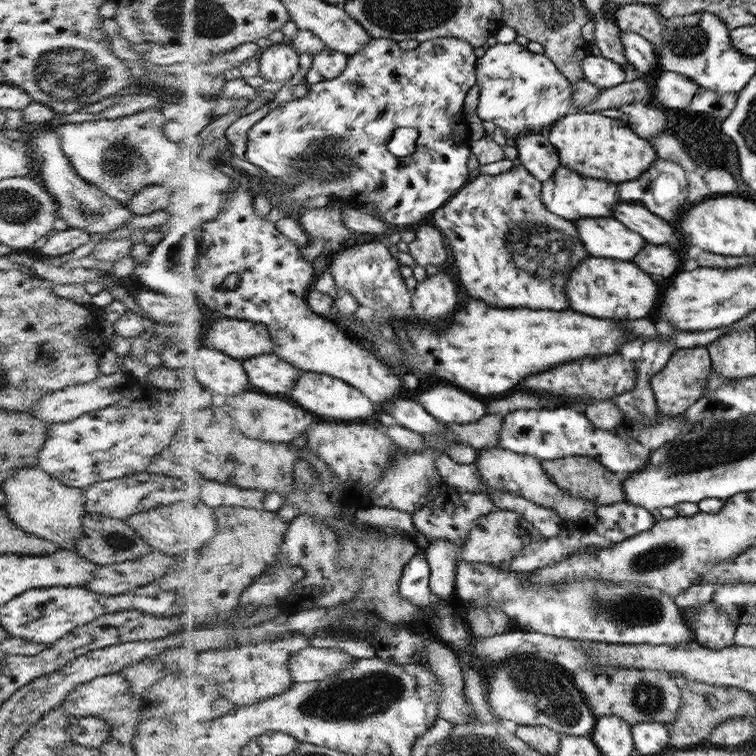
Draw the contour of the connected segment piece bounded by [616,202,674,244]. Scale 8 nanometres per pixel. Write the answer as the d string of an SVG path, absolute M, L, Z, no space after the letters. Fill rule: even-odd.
M620 202L616 204L616 220L624 220L628 228L640 232L640 236L644 236L644 240L648 240L650 244L668 244L674 240L670 224L646 210L644 206Z

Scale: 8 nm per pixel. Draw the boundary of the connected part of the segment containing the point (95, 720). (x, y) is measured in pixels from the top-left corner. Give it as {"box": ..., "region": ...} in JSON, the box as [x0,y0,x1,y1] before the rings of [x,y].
{"box":[68,717,112,749],"region":[[[71,717],[68,721],[68,732],[74,743],[96,749],[110,736],[112,728],[101,717]]]}

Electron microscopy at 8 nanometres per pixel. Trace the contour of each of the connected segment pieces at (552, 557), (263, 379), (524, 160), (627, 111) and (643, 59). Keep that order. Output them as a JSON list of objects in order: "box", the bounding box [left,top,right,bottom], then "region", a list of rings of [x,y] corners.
[{"box":[496,500,654,572],"region":[[[626,500],[613,505],[600,505],[598,510],[584,520],[562,521],[556,531],[556,535],[548,539],[540,539],[528,544],[520,554],[514,556],[507,562],[496,566],[502,572],[530,572],[540,568],[553,566],[556,562],[563,562],[568,556],[594,549],[610,548],[616,543],[621,543],[631,536],[641,534],[654,526],[653,513],[646,508],[632,504]]]},{"box":[244,353,304,394],"region":[[[275,353],[254,356],[244,361],[252,384],[266,394],[292,394],[290,390],[296,386],[304,370]]]},{"box":[515,131,562,181],"region":[[[528,131],[515,140],[515,147],[518,149],[520,164],[541,181],[552,178],[562,164],[559,149],[548,140],[546,133]]]},{"box":[619,102,666,141],"region":[[[645,102],[621,106],[619,111],[626,115],[625,123],[647,141],[664,133],[664,127],[666,127],[664,112],[649,107]]]},{"box":[621,31,656,72],"region":[[[621,31],[621,43],[626,60],[636,70],[646,72],[652,70],[656,64],[654,46],[649,40],[636,32]]]}]

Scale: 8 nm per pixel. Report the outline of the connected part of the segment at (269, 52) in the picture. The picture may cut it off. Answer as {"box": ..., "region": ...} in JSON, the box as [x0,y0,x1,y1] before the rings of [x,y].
{"box":[260,43,302,82],"region":[[[293,43],[273,44],[260,54],[262,77],[268,82],[290,82],[302,68],[301,55]]]}

